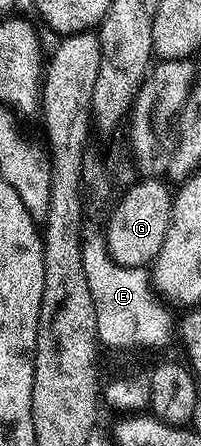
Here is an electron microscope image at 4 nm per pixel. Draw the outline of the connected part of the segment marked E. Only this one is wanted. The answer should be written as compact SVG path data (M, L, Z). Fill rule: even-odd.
M84 223L80 233L81 258L97 316L98 341L111 348L159 348L173 336L173 318L164 301L156 294L146 267L119 265L111 256L106 233Z

